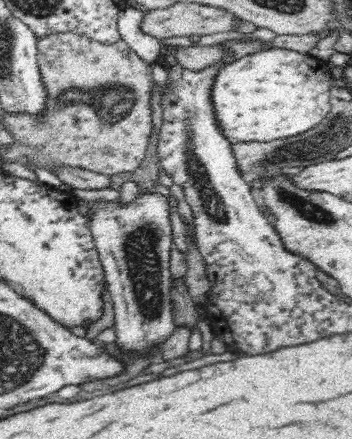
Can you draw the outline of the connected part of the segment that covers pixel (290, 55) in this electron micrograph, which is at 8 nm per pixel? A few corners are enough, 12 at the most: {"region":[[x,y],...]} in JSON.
{"region":[[273,47],[225,66],[212,103],[231,142],[302,134],[330,76]]}

